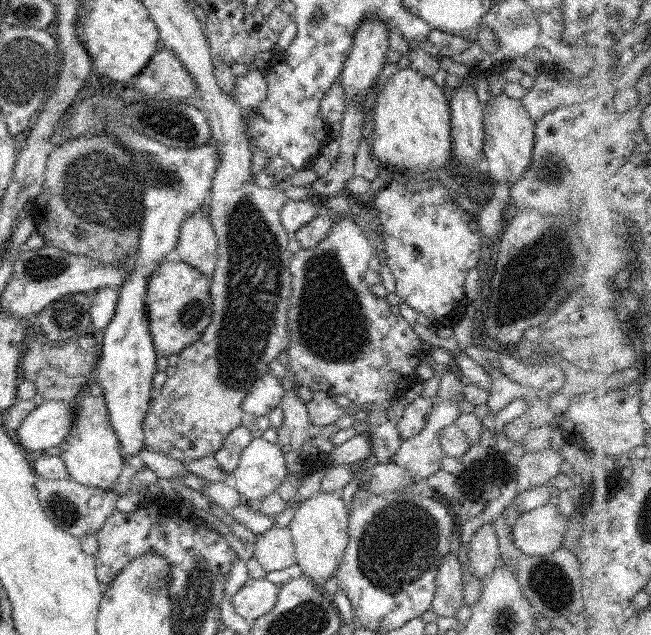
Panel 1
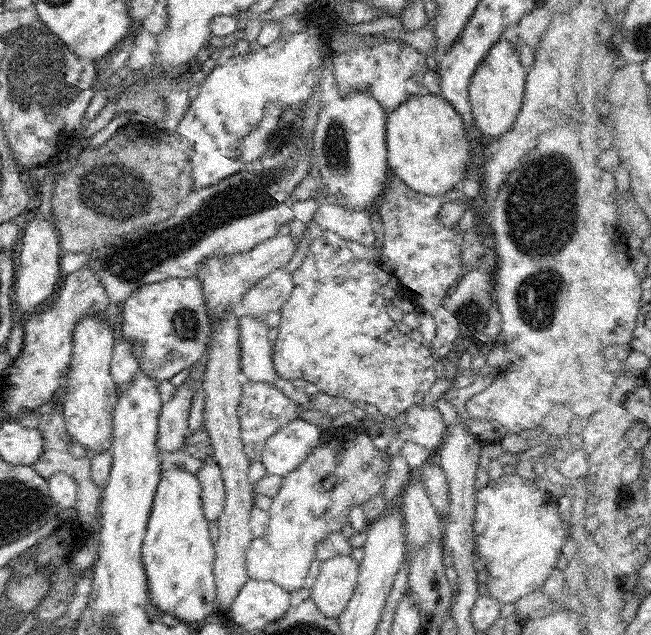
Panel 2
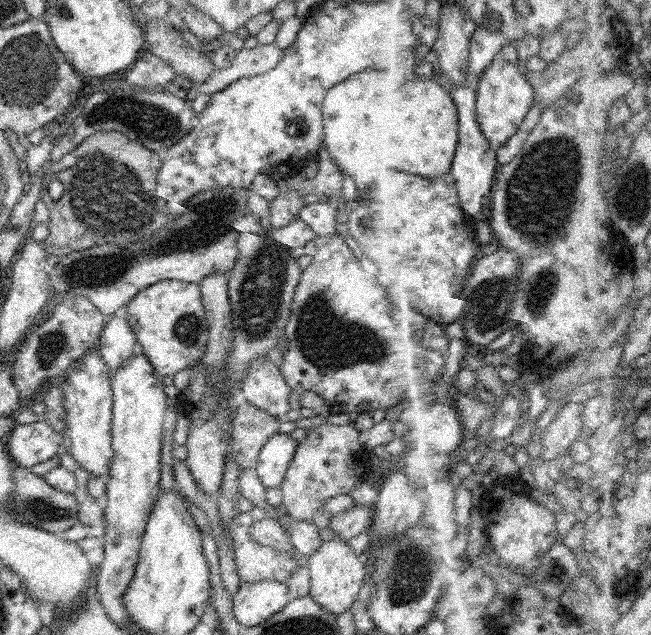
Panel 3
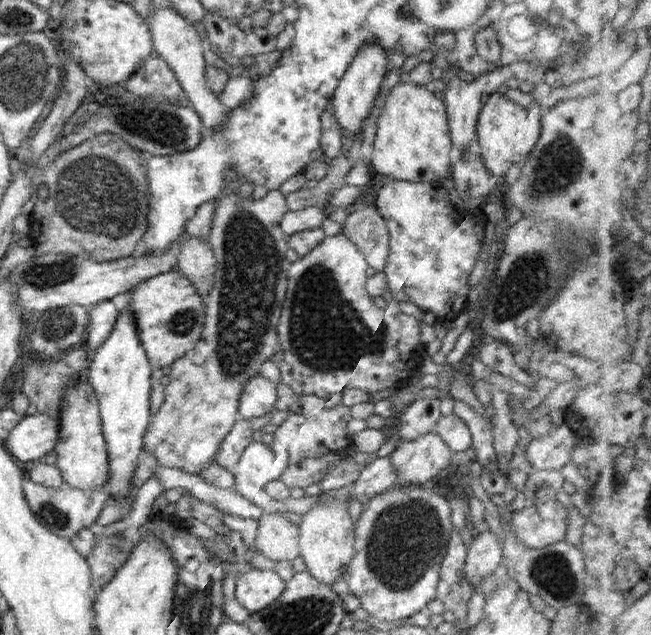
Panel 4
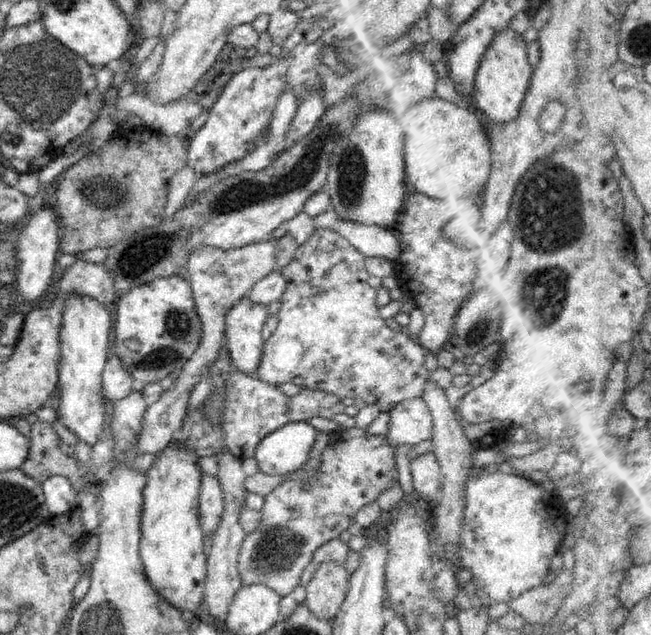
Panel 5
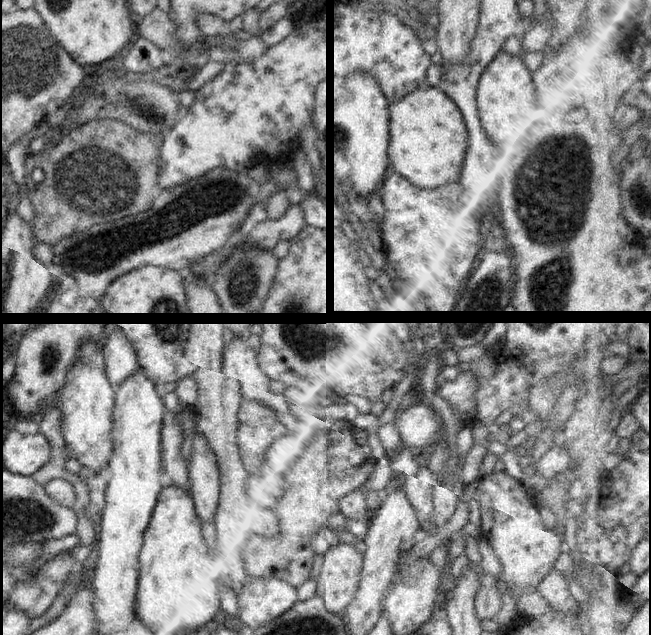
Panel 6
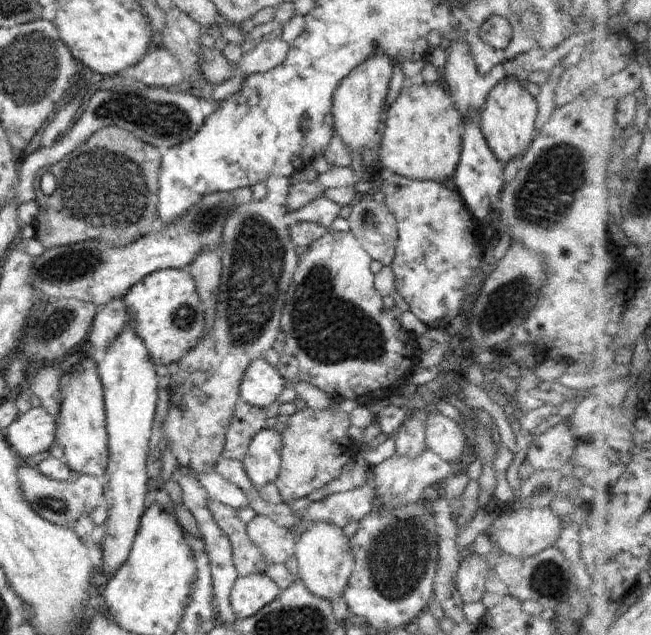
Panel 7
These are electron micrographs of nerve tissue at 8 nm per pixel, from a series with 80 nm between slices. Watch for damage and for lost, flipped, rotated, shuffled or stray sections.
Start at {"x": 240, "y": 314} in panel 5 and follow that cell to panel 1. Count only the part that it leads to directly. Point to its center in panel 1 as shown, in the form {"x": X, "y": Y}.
{"x": 266, "y": 394}

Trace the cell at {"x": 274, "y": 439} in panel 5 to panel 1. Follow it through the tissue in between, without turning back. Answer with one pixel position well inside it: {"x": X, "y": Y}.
{"x": 262, "y": 468}

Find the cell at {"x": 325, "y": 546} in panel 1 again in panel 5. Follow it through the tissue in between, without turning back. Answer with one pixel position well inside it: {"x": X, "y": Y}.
{"x": 325, "y": 594}

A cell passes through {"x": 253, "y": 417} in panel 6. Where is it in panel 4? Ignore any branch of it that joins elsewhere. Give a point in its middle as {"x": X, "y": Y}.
{"x": 241, "y": 435}

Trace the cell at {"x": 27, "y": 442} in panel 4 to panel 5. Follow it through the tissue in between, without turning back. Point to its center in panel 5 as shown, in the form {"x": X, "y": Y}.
{"x": 6, "y": 448}

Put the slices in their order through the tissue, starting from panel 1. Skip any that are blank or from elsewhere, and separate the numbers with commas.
1, 4, 7, 3, 6, 2, 5

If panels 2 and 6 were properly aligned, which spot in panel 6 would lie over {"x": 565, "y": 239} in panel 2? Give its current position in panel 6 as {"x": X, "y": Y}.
{"x": 578, "y": 228}

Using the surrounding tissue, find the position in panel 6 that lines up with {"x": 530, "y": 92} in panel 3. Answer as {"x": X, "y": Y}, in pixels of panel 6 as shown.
{"x": 534, "y": 96}

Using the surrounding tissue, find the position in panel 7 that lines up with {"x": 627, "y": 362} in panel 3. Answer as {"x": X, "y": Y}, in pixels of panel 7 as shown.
{"x": 621, "y": 366}

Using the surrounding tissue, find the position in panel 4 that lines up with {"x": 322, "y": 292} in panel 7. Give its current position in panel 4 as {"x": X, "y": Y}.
{"x": 317, "y": 299}

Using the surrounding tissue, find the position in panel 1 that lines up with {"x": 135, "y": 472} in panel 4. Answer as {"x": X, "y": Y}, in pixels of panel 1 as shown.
{"x": 140, "y": 465}

